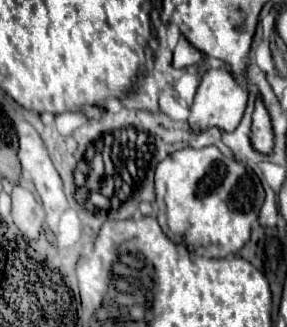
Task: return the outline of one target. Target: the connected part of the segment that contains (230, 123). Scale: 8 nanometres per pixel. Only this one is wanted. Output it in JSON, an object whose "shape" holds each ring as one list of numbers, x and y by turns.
{"shape":[[209,69,201,77,195,101,191,105,189,123,191,123,193,131,207,129,211,125,217,125,223,131,235,131,235,127,239,125,243,111,247,107,247,97,249,97,247,89,237,81,237,77,229,69]]}

